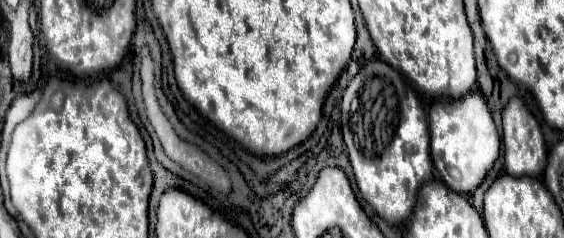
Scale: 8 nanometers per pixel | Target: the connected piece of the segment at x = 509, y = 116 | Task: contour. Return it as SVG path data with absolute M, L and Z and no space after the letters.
M511 99L502 112L503 145L505 145L505 173L513 177L539 175L545 169L547 147L540 125L521 99Z

